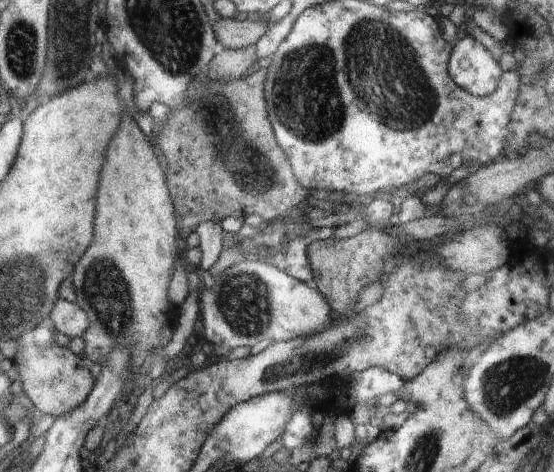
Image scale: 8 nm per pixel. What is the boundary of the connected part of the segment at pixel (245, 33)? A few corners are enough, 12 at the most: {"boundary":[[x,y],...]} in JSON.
{"boundary":[[222,18],[213,23],[218,42],[237,50],[264,35],[270,22]]}

